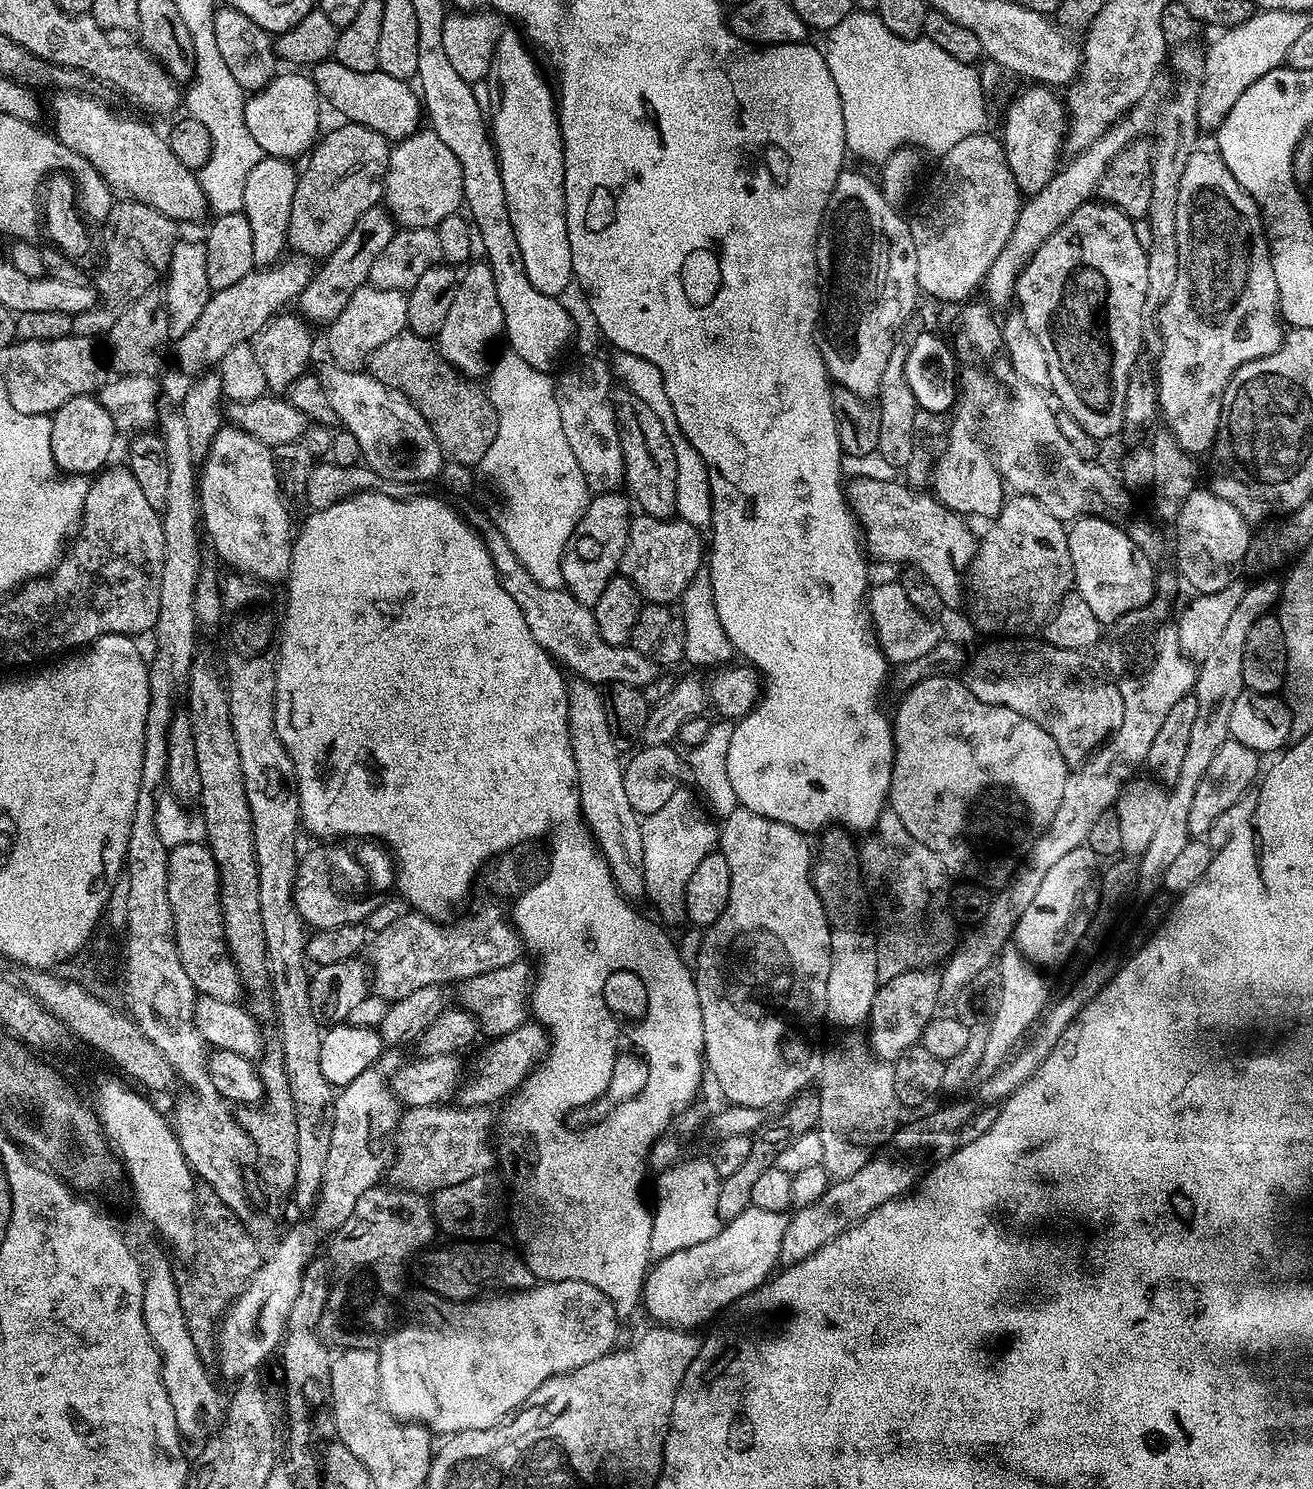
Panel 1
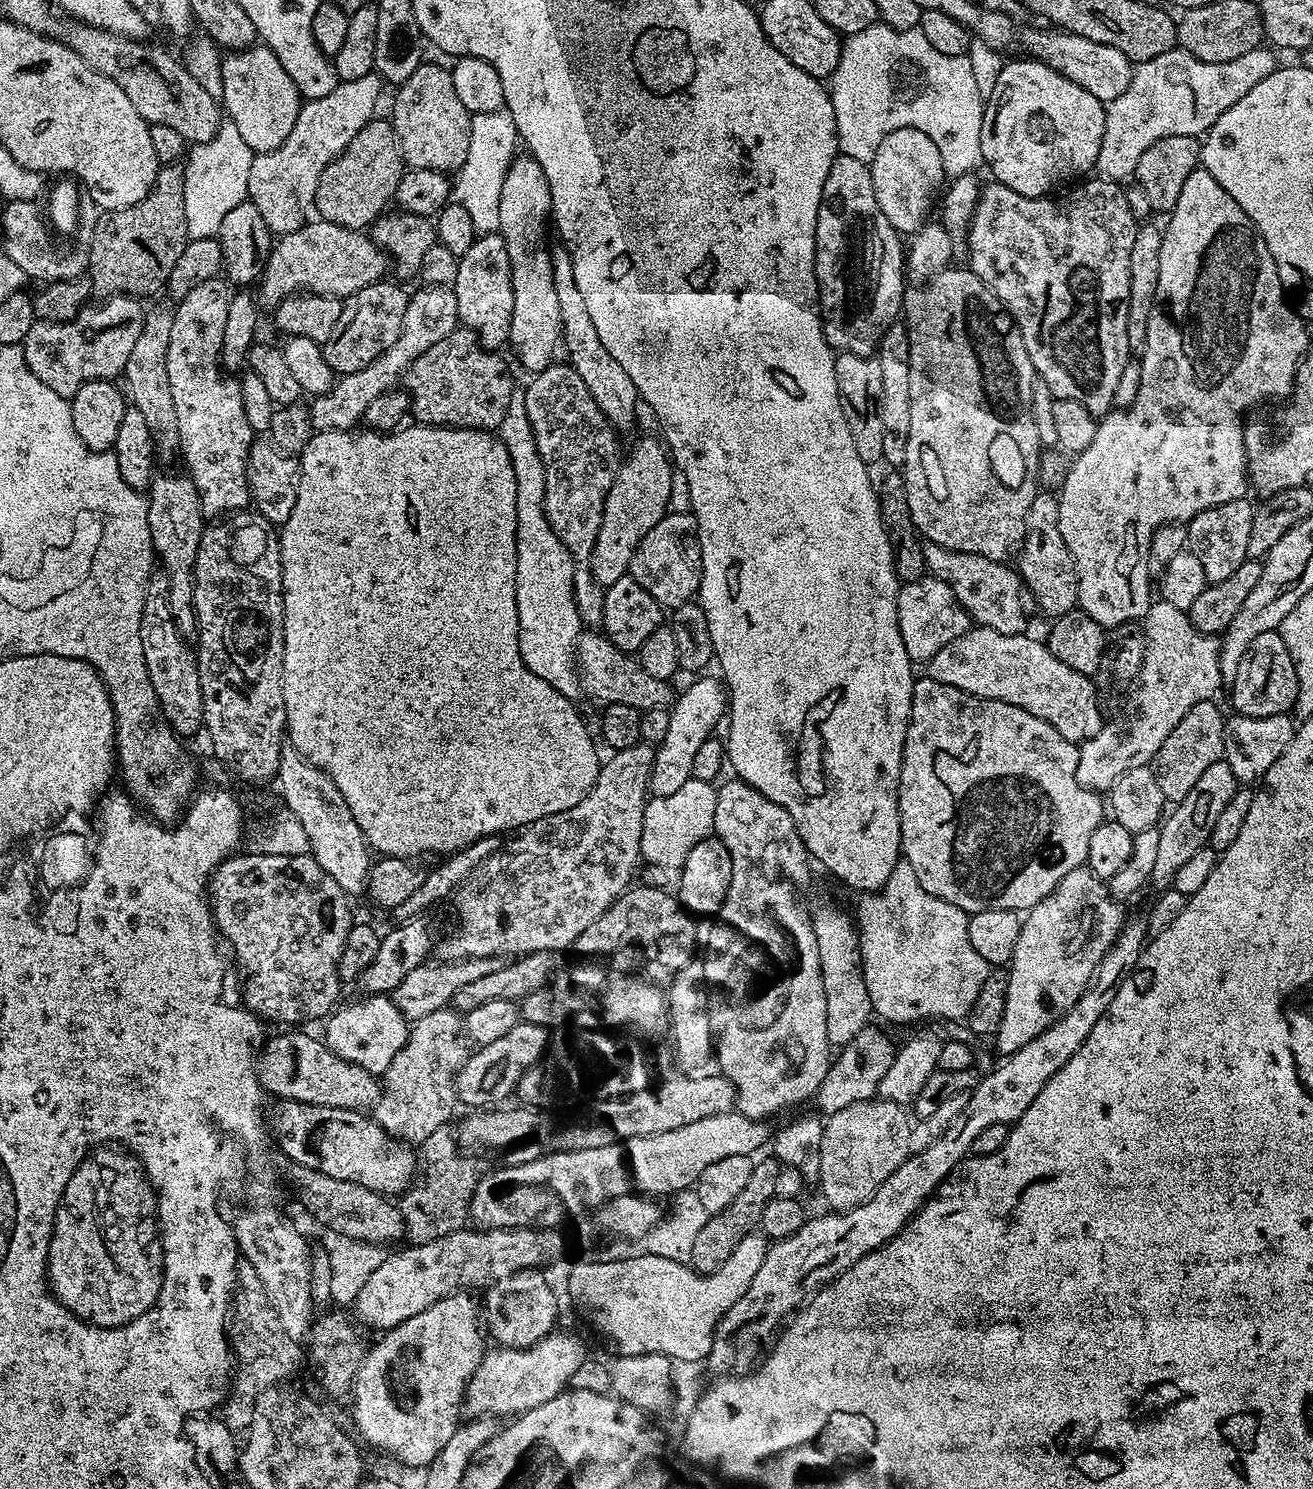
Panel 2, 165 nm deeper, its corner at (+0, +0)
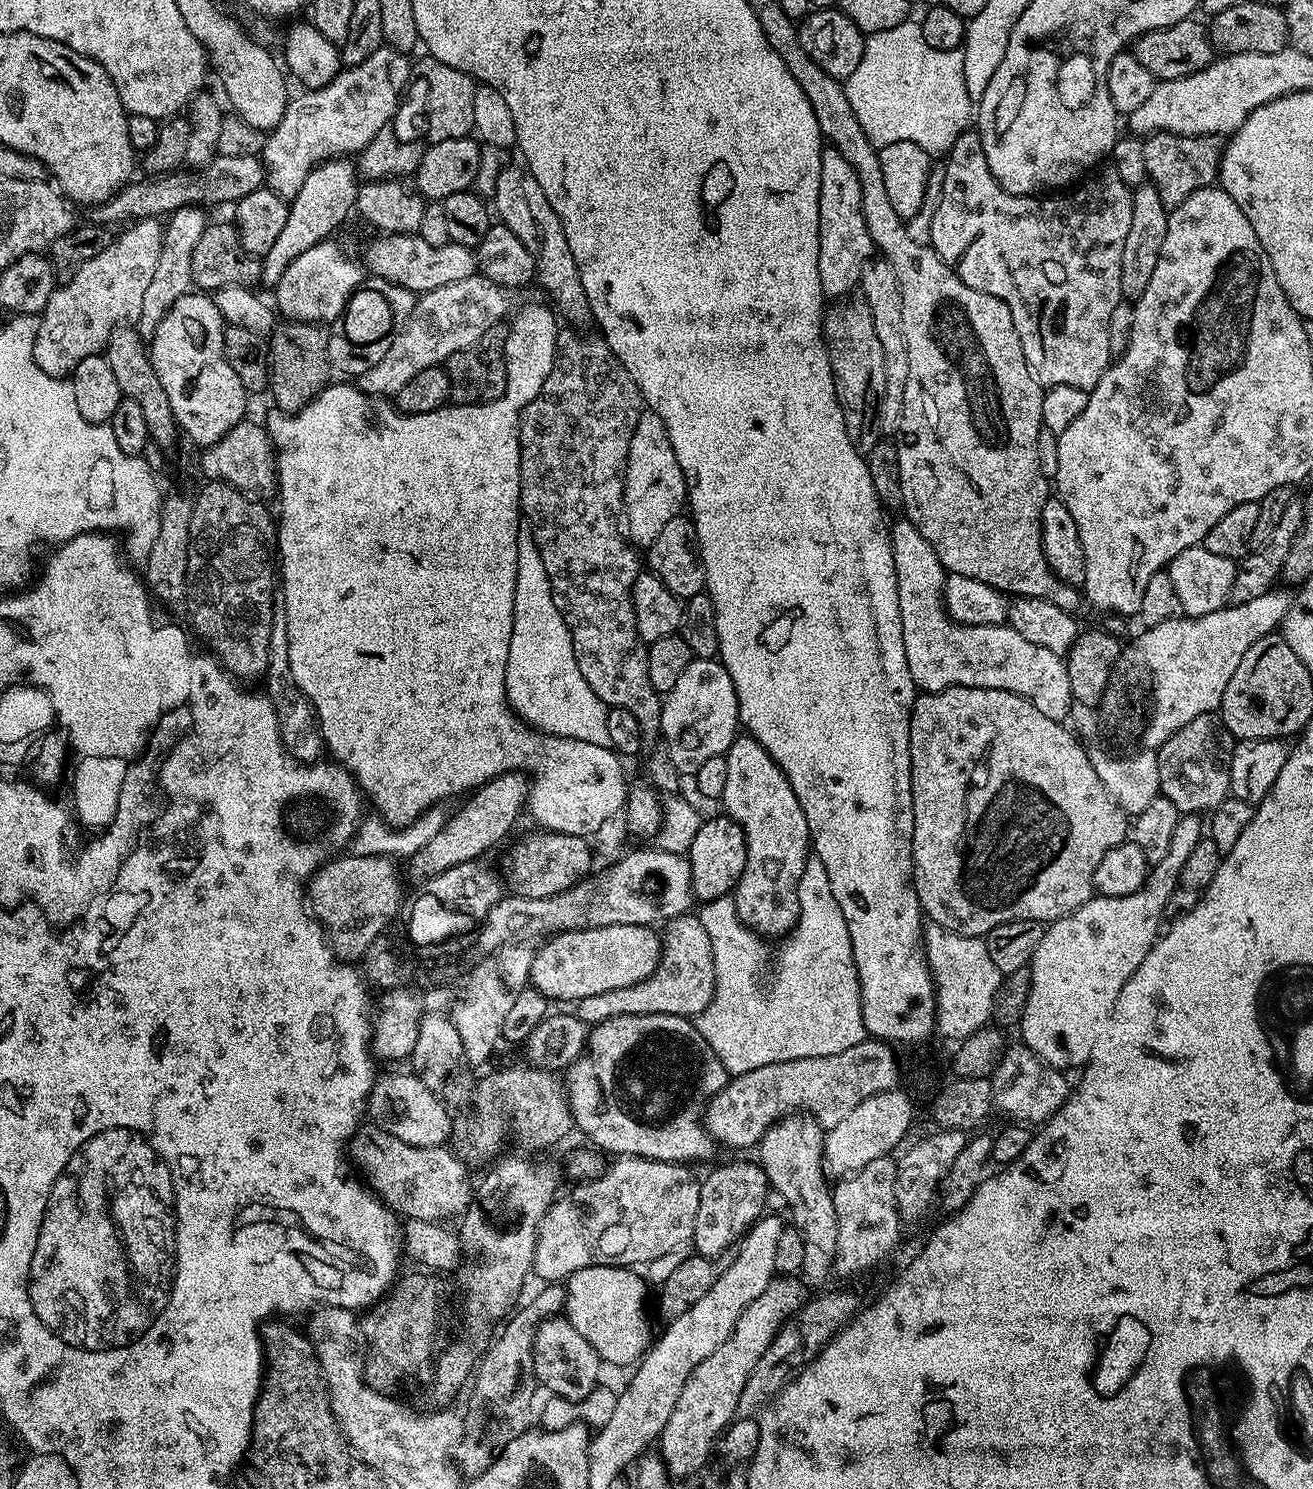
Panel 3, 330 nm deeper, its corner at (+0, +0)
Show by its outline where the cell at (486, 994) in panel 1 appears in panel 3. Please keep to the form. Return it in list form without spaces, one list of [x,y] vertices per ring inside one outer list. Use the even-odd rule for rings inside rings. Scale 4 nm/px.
[[[685,914],[675,916],[673,920],[667,921],[665,931],[662,936],[662,947],[660,949],[660,961],[654,970],[642,982],[634,986],[622,986],[618,990],[606,990],[604,994],[590,994],[590,998],[582,998],[575,1001],[574,1014],[589,1026],[600,1024],[603,1020],[609,1020],[615,1016],[625,1016],[626,1014],[674,1014],[675,1016],[687,1016],[695,1018],[712,1000],[716,979],[714,978],[714,950],[710,950],[710,937],[706,934],[706,926],[702,926],[699,915]]]

